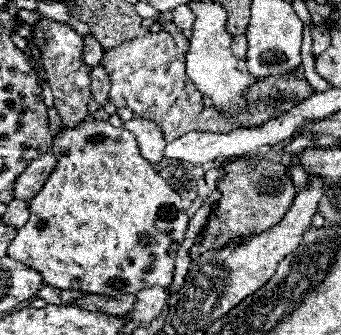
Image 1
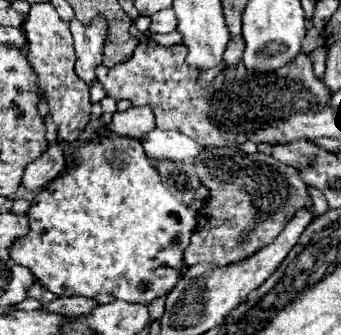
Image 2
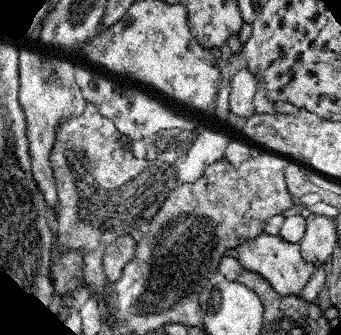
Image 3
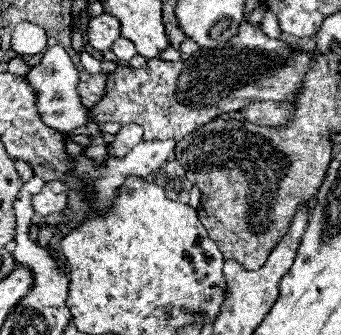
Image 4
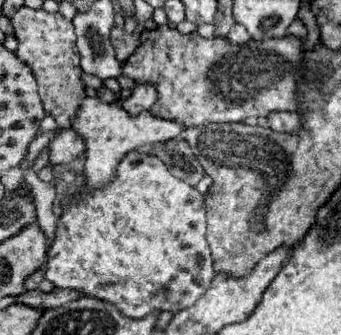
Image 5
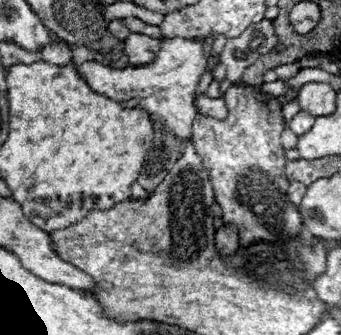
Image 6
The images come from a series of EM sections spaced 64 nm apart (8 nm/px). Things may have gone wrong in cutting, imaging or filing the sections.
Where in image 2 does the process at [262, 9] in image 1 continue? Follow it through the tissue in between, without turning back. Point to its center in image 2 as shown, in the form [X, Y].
[274, 22]

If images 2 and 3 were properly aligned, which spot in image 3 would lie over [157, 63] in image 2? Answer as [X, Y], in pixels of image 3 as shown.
[264, 203]

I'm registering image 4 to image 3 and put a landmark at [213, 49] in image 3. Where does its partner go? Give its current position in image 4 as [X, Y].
[54, 254]

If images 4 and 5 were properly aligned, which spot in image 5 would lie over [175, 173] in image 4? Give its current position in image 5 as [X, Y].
[189, 153]

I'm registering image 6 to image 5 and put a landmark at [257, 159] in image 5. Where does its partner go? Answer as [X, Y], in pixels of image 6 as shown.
[184, 235]

